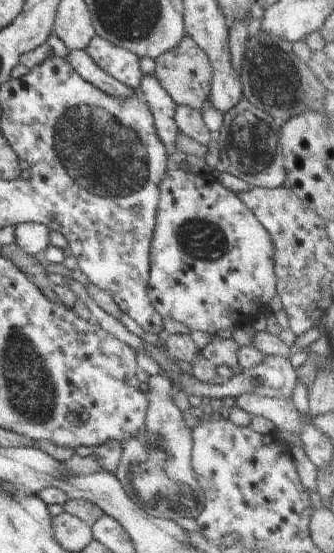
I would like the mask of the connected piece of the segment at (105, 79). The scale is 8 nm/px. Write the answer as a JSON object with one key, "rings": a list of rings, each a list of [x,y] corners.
{"rings":[[[69,50],[65,61],[82,78],[85,78],[85,81],[88,81],[101,91],[108,93],[110,96],[121,99],[129,97],[135,91],[133,88],[117,81],[117,79],[109,75],[104,69],[101,69],[85,50]]]}

